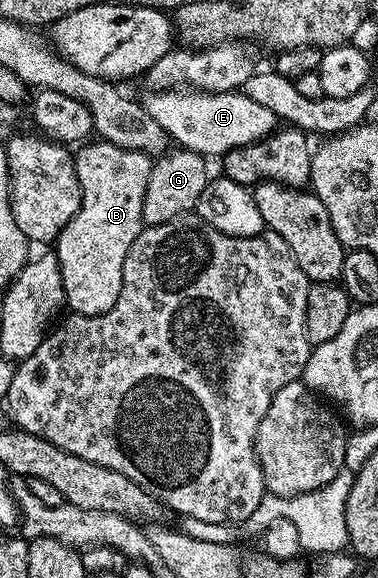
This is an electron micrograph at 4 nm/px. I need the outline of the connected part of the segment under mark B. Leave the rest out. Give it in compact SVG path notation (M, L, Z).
M104 138L98 141L76 149L81 205L55 241L65 304L78 316L101 316L119 302L123 262L143 227L143 194L153 169L150 153L121 148Z

